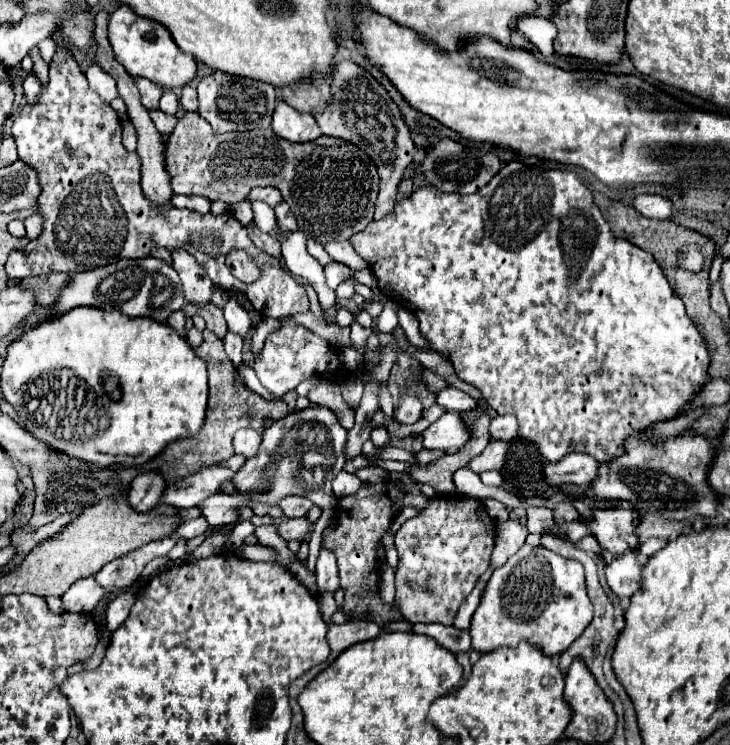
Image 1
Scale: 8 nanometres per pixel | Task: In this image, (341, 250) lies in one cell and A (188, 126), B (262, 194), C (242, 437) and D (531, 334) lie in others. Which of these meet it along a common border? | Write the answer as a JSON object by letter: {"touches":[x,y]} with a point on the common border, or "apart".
{"A":{"touches":[336,241]},"B":"apart","C":"apart","D":{"touches":[357,252]}}

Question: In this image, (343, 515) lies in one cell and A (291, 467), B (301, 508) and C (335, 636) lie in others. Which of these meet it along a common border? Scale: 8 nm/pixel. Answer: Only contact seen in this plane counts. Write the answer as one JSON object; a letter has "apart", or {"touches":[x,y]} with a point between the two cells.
{"A":{"touches":[321,537]},"B":"apart","C":{"touches":[367,619]}}

